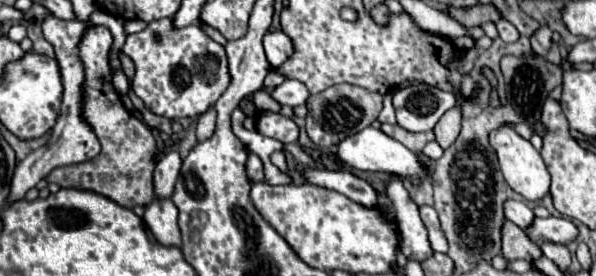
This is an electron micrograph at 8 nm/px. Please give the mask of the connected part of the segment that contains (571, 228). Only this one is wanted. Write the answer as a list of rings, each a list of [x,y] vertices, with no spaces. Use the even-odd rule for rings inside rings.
[[[550,216],[550,218],[534,218],[530,228],[526,228],[526,234],[536,244],[542,244],[542,242],[568,244],[570,240],[576,240],[578,230],[576,230],[574,222],[570,222],[566,218]]]

